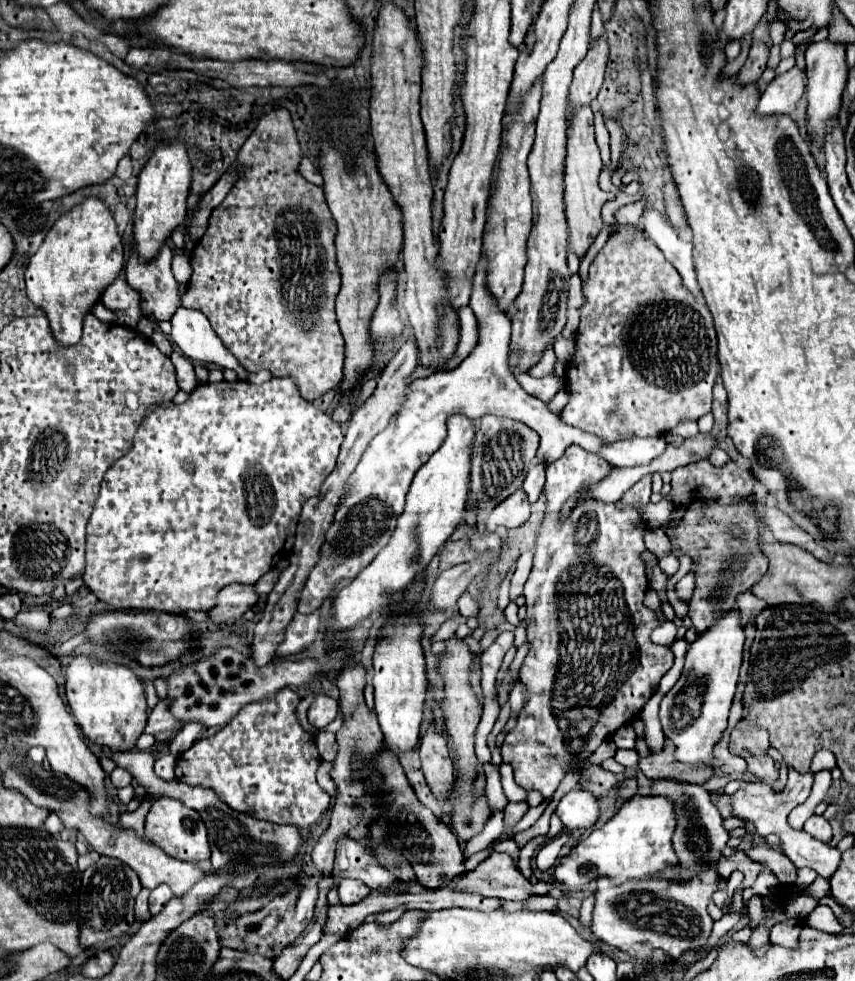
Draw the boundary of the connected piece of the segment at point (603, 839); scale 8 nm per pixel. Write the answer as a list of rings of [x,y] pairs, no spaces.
[[[637,793],[615,813],[613,819],[601,829],[591,831],[569,851],[569,855],[559,859],[559,865],[555,867],[555,885],[561,891],[579,891],[601,875],[619,877],[623,883],[629,879],[651,879],[669,871],[677,865],[677,855],[671,847],[673,831],[673,803],[665,797],[643,797]]]

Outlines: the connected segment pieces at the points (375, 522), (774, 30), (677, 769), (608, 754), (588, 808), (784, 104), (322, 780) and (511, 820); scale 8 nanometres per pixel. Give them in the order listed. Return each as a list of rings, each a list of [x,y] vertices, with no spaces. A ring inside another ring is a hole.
[[[481,253],[473,275],[473,289],[469,307],[473,309],[479,321],[479,343],[473,353],[461,361],[461,365],[453,371],[437,371],[429,377],[415,379],[413,391],[409,391],[409,399],[405,407],[391,419],[387,429],[375,435],[375,439],[365,449],[361,461],[357,463],[353,475],[347,479],[343,487],[341,501],[335,511],[335,519],[325,531],[325,541],[319,551],[319,559],[313,565],[301,593],[299,593],[299,613],[313,613],[321,607],[321,603],[337,589],[339,583],[351,581],[363,571],[375,555],[389,543],[393,535],[397,517],[403,511],[405,495],[409,491],[409,483],[417,473],[417,467],[437,451],[437,447],[445,441],[447,435],[447,419],[455,413],[465,415],[469,419],[481,419],[483,415],[505,415],[509,419],[521,421],[527,427],[535,429],[541,437],[537,459],[539,463],[551,463],[559,459],[571,443],[581,445],[583,449],[597,451],[603,459],[607,459],[615,467],[635,467],[647,465],[655,457],[659,457],[667,443],[663,437],[653,439],[625,439],[615,443],[603,443],[595,435],[577,431],[559,421],[559,415],[553,415],[543,401],[527,395],[519,383],[515,381],[509,369],[509,339],[511,339],[511,321],[499,309],[497,299],[487,289],[487,265],[489,259]],[[365,503],[375,503],[373,507],[363,507]],[[377,503],[385,507],[385,511],[377,509]]]
[[[773,21],[771,27],[769,27],[769,35],[771,35],[771,41],[773,45],[781,45],[783,43],[783,35],[785,35],[785,25],[781,21]]]
[[[665,739],[665,747],[657,755],[647,755],[645,759],[639,759],[639,769],[649,779],[677,779],[687,783],[699,783],[711,779],[711,767],[701,765],[685,765],[675,759],[675,745],[671,739]]]
[[[612,739],[605,740],[598,749],[589,757],[588,764],[600,765],[603,761],[613,758],[617,747]]]
[[[573,789],[559,799],[555,815],[567,829],[589,829],[599,817],[597,799],[587,791]]]
[[[797,67],[791,71],[775,77],[767,89],[763,91],[757,107],[757,115],[771,117],[771,115],[791,115],[795,111],[797,101],[805,93],[805,73]]]
[[[322,761],[319,766],[319,771],[316,773],[316,779],[319,786],[327,792],[330,796],[336,794],[336,786],[331,779],[331,769],[333,769],[333,763]]]
[[[521,801],[521,803],[507,803],[507,807],[505,807],[505,829],[513,827],[527,813],[527,809],[529,809],[529,805],[525,801]]]

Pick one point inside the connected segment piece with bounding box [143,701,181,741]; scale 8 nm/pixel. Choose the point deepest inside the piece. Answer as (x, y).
(161, 725)

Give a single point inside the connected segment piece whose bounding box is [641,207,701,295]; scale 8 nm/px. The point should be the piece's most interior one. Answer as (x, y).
(679, 253)

